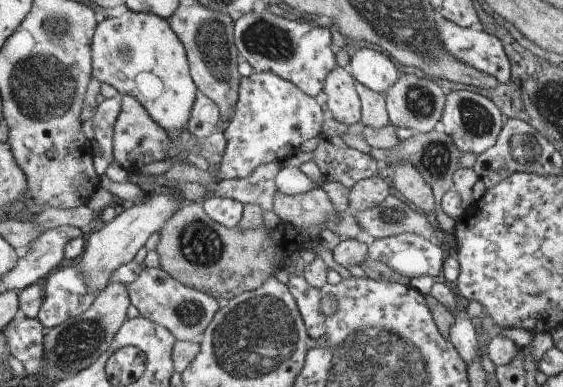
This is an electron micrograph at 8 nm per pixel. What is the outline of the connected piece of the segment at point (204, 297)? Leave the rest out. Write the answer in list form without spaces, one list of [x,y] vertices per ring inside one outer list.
[[[144,267],[140,277],[127,283],[126,289],[129,290],[130,301],[138,309],[140,316],[166,326],[176,341],[199,340],[220,311],[218,300],[213,295],[184,285],[160,267]]]

